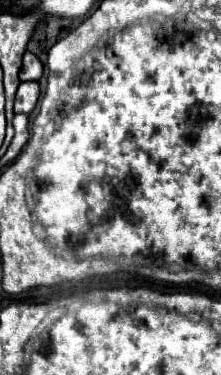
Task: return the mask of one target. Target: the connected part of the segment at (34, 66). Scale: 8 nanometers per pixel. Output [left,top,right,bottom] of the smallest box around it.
[19,53,43,81]

